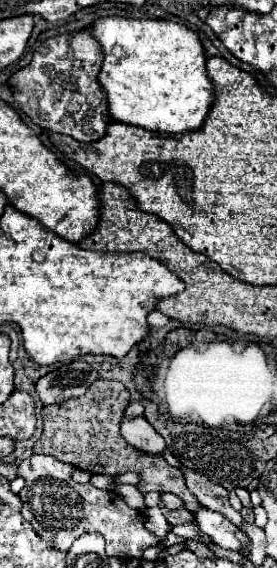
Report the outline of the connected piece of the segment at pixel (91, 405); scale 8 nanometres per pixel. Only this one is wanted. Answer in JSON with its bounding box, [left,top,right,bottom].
[33,379,199,513]

